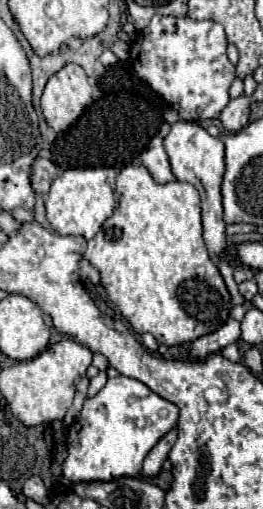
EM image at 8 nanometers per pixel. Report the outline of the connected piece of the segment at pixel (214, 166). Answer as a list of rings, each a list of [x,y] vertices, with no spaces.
[[[175,122],[171,124],[169,134],[163,138],[165,152],[169,156],[173,174],[177,180],[193,184],[203,202],[203,238],[209,250],[211,260],[217,264],[221,276],[225,278],[225,284],[231,292],[231,304],[241,304],[243,296],[237,290],[237,284],[233,280],[233,266],[227,260],[221,260],[227,248],[227,236],[225,236],[225,222],[223,222],[223,206],[221,206],[221,180],[225,172],[225,146],[219,138],[213,138],[205,128],[201,128],[195,122]]]

